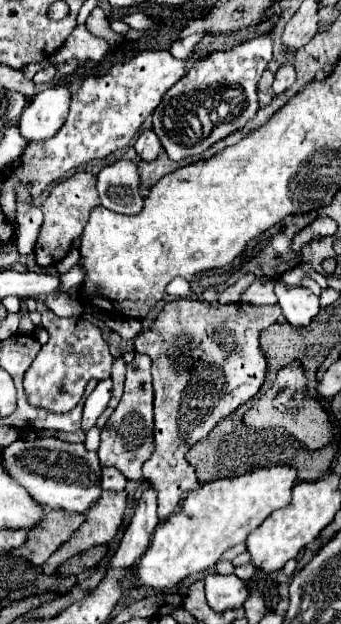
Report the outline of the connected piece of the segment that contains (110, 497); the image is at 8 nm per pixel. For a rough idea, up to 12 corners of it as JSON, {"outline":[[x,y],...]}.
{"outline":[[104,490],[84,524],[46,560],[44,574],[74,554],[108,544],[122,524],[126,490]]}

